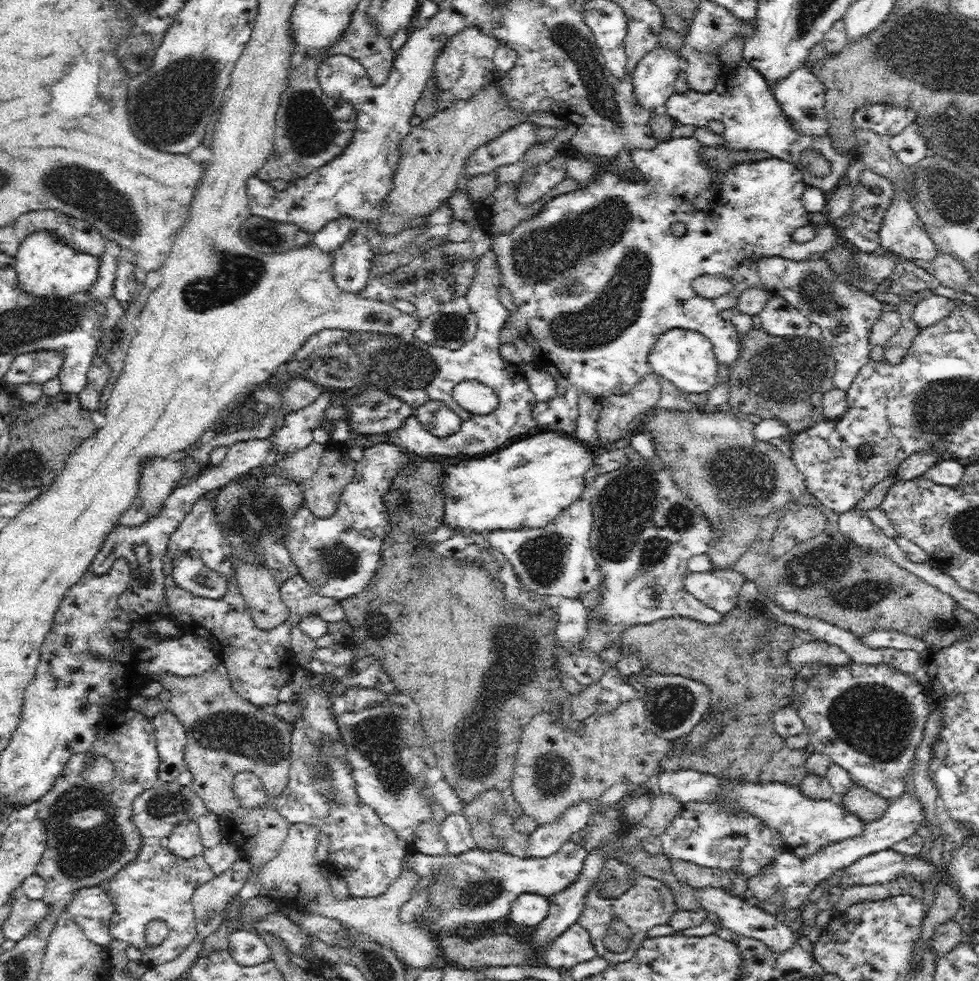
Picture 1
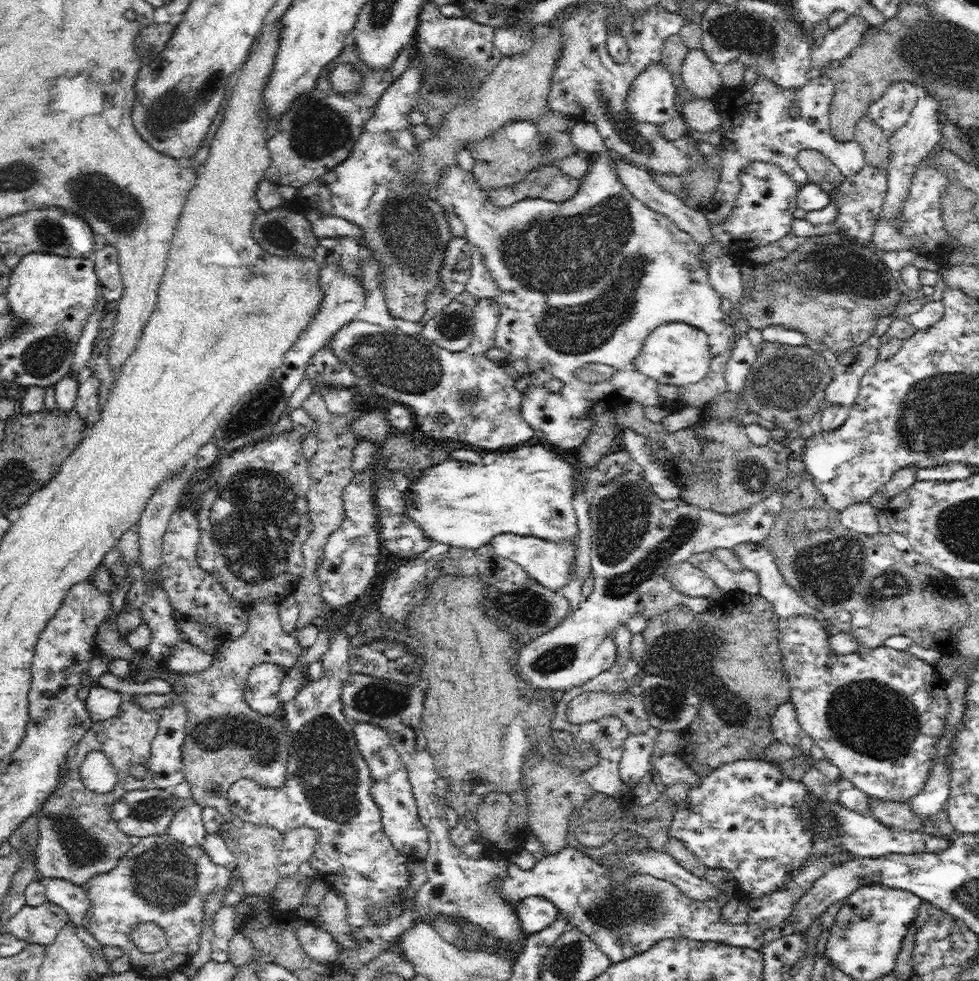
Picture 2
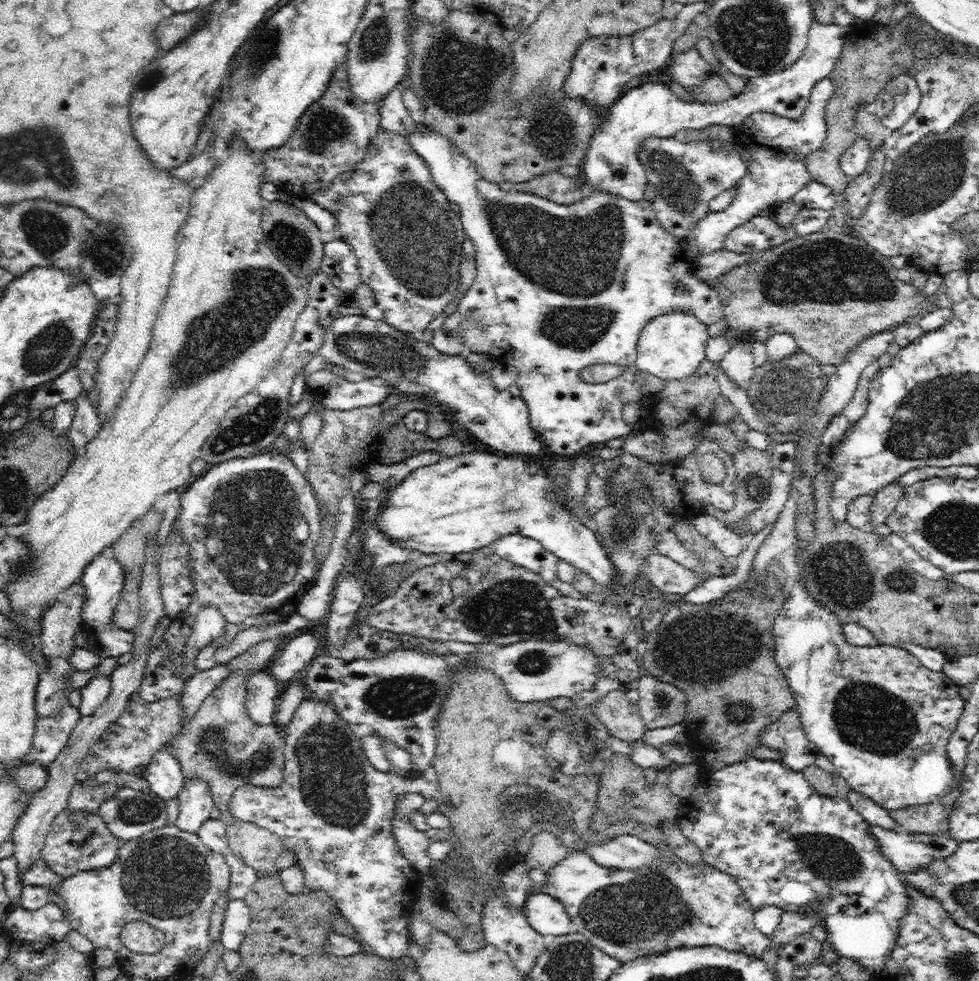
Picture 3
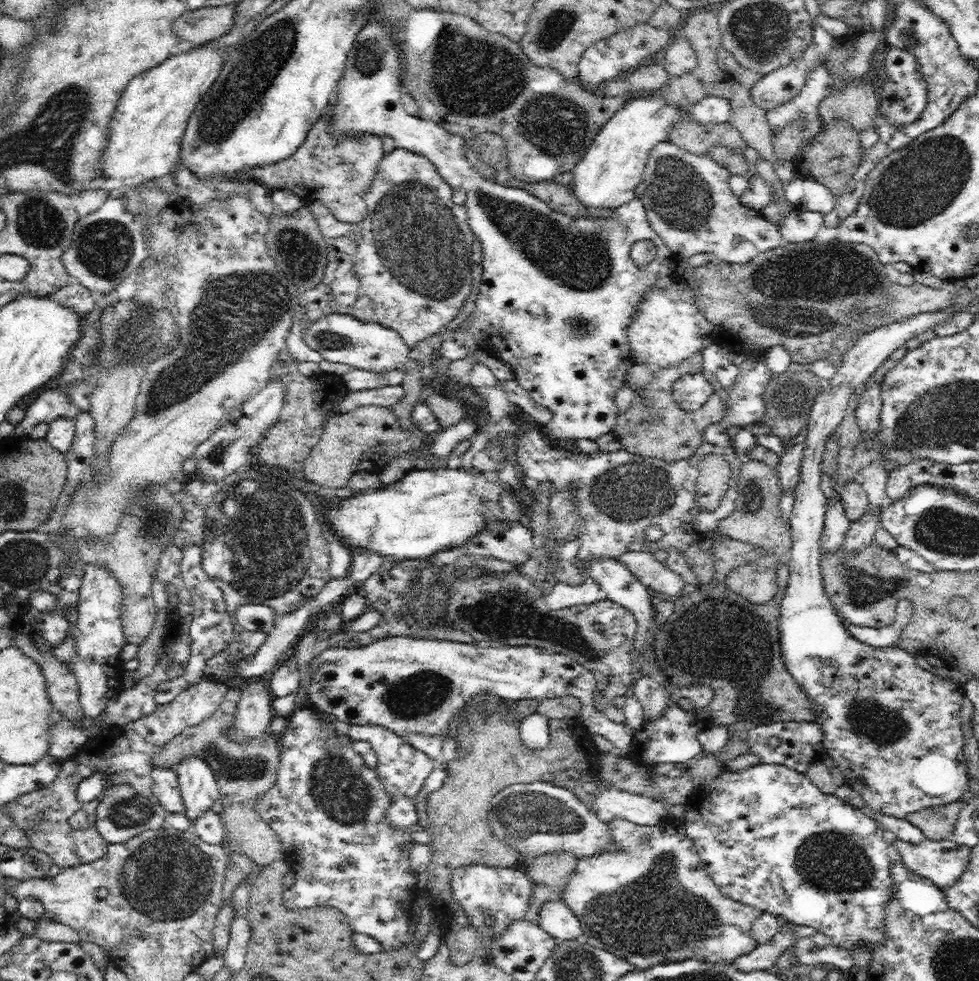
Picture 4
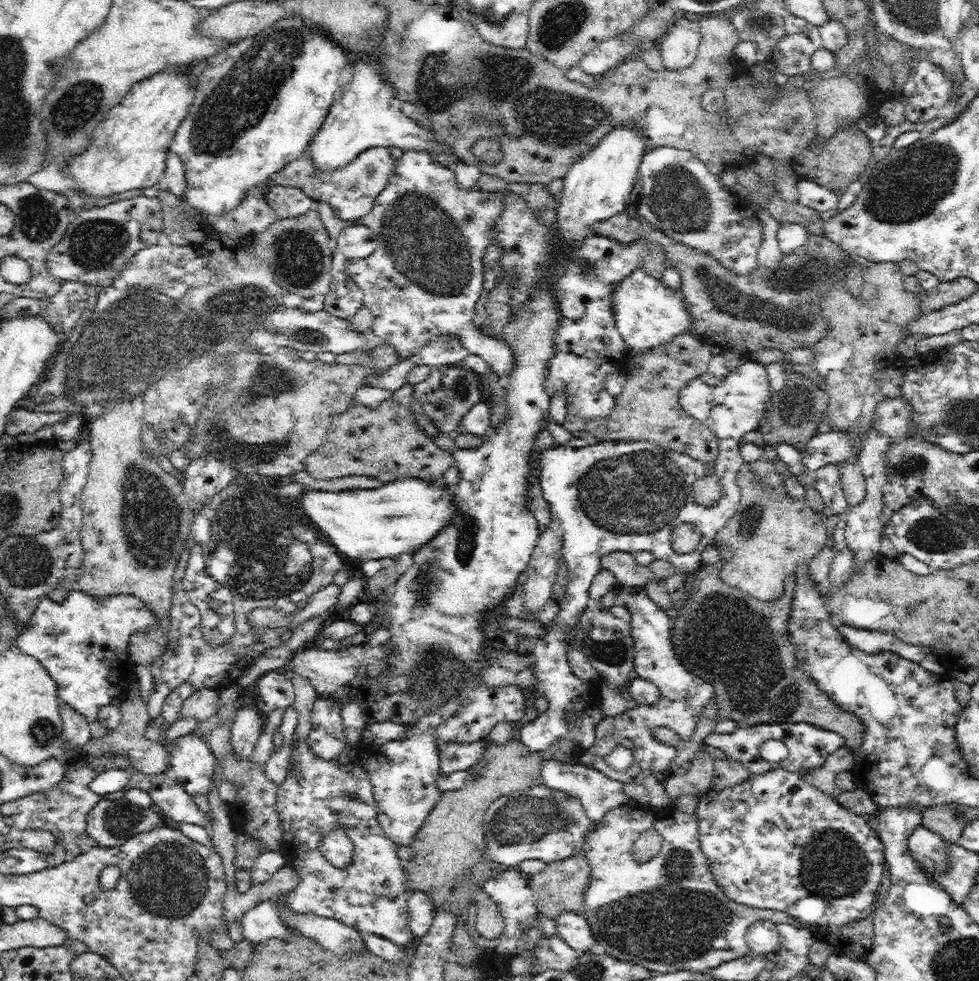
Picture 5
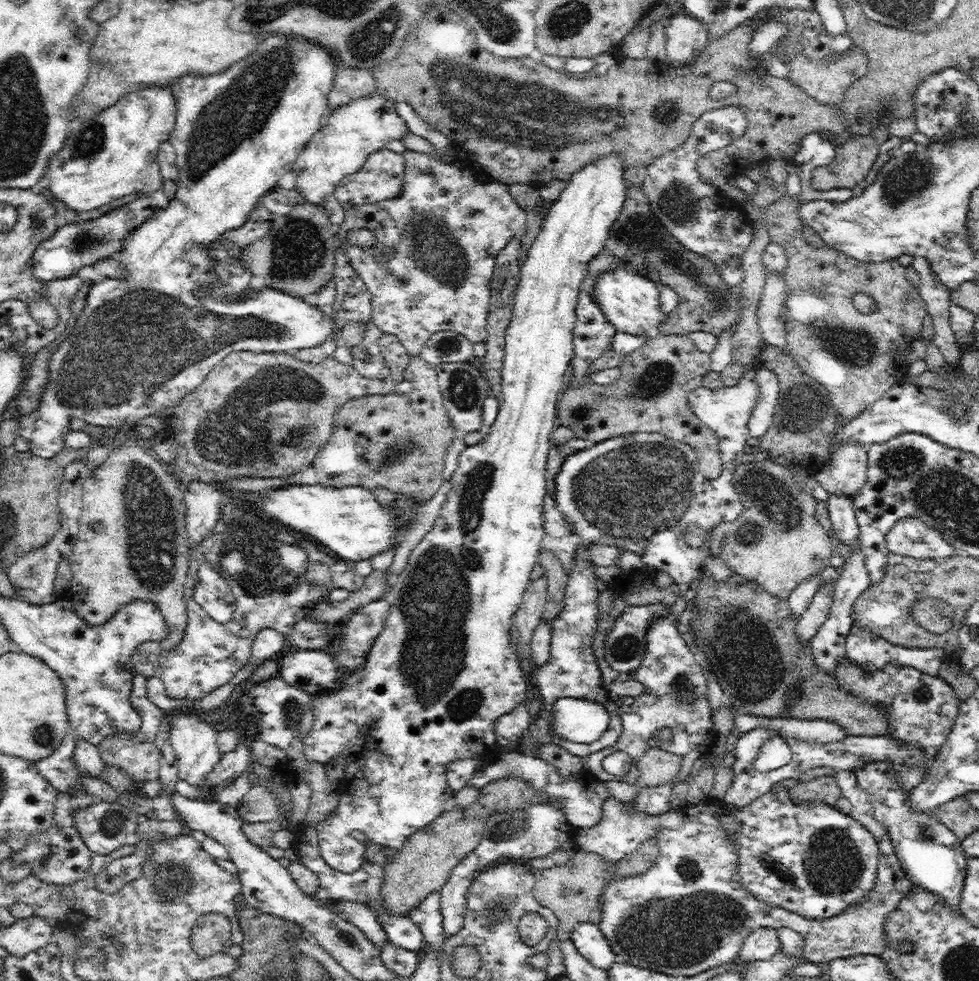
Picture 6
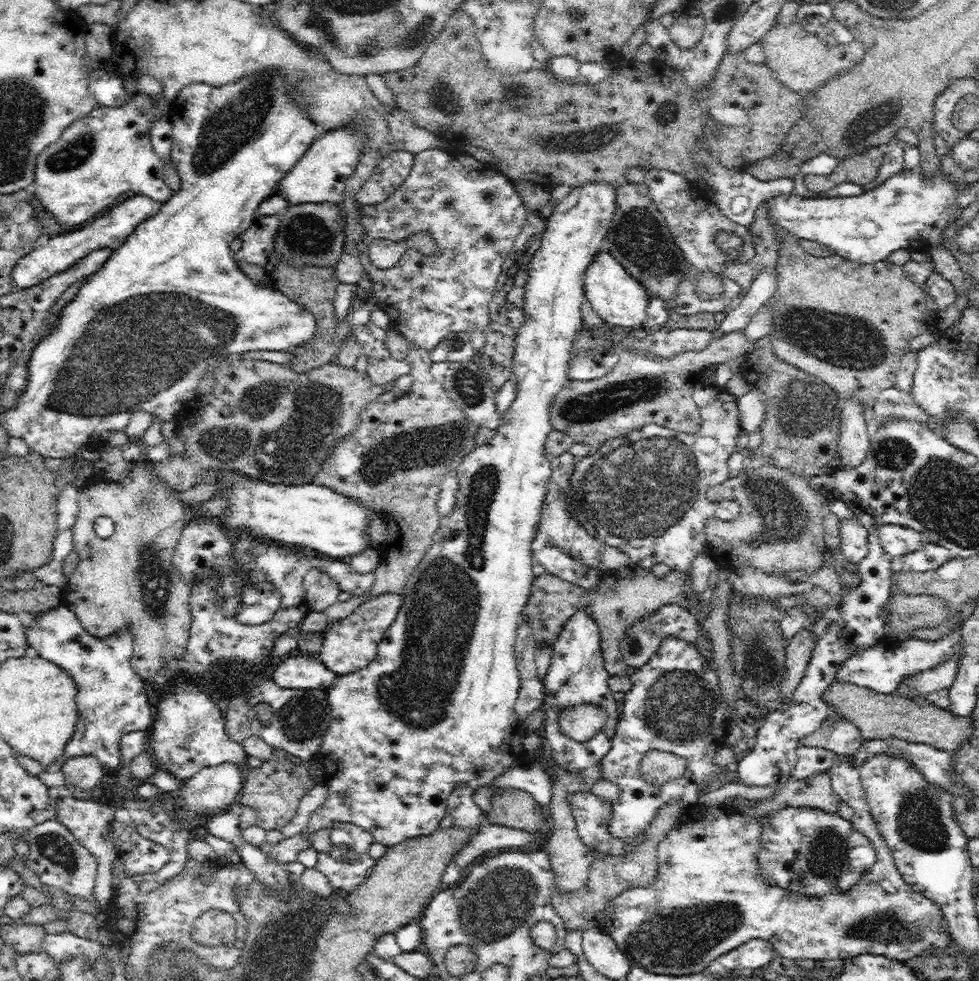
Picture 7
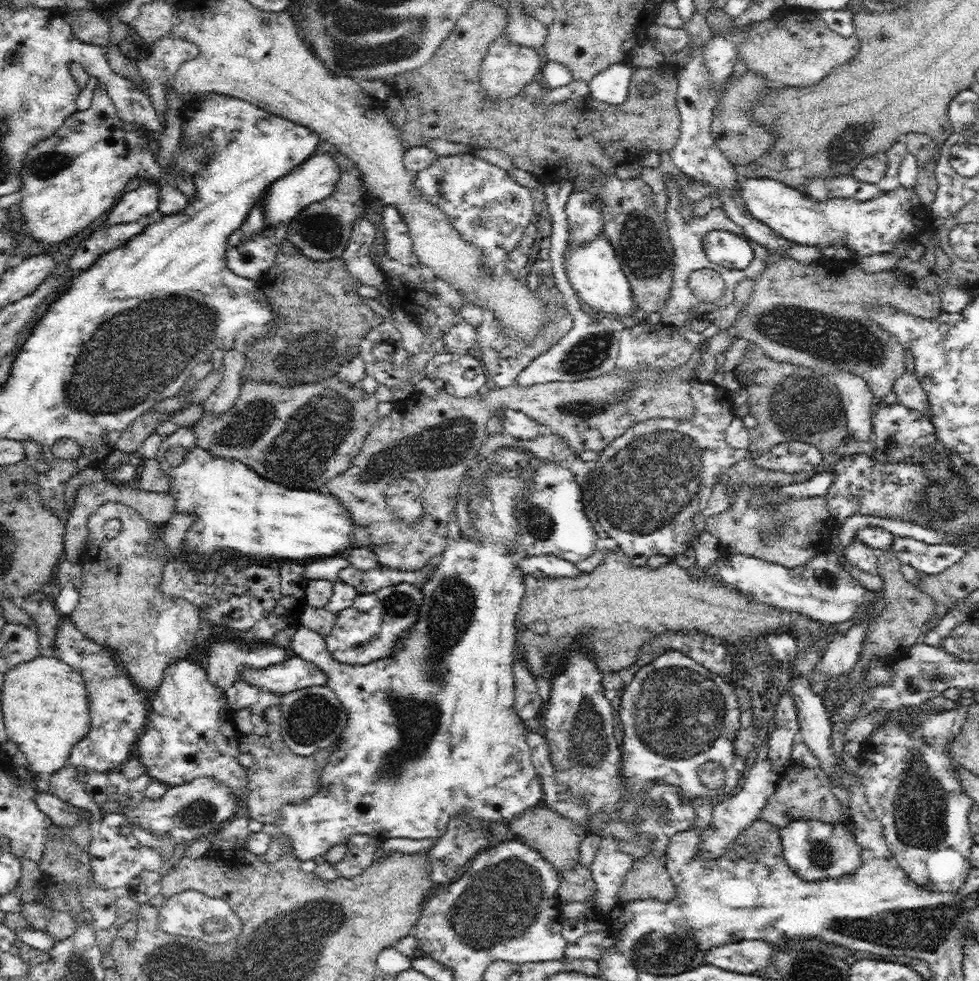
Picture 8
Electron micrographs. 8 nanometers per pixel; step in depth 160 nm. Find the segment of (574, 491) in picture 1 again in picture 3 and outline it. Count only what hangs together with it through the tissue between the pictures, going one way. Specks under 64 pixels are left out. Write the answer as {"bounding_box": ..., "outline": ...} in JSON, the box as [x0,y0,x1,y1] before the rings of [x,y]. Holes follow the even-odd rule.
{"bounding_box":[375,452,614,588],"outline":[[[471,452],[470,454],[458,454],[455,456],[442,456],[438,462],[428,466],[421,466],[410,472],[402,484],[398,484],[390,494],[385,496],[383,500],[383,507],[375,518],[375,524],[380,532],[386,534],[391,538],[392,543],[402,546],[402,548],[418,550],[417,554],[423,553],[424,555],[444,555],[444,554],[460,554],[460,552],[472,552],[482,547],[490,547],[500,538],[506,535],[519,534],[530,539],[536,540],[545,550],[552,552],[558,559],[570,563],[572,567],[580,571],[588,573],[595,581],[598,588],[604,586],[612,586],[614,584],[614,567],[609,560],[608,554],[604,551],[602,544],[596,538],[595,530],[590,525],[582,524],[580,519],[576,517],[575,511],[567,505],[563,500],[556,496],[556,488],[554,478],[547,474],[548,470],[542,465],[541,460],[528,459],[528,457],[512,457],[501,455],[500,453],[484,453],[484,452]]]}

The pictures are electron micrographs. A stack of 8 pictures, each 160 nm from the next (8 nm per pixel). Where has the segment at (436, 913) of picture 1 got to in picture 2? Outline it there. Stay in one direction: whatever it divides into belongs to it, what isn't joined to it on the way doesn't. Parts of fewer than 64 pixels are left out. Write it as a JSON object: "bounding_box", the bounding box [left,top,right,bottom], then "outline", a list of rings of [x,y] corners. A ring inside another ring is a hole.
{"bounding_box":[501,845,764,963],"outline":[[[567,845],[560,852],[548,854],[542,860],[536,861],[534,867],[527,871],[508,861],[508,872],[504,876],[501,896],[507,902],[513,904],[513,908],[518,902],[530,896],[543,897],[551,901],[560,912],[568,917],[574,929],[582,932],[596,943],[599,950],[605,956],[608,956],[612,963],[620,963],[632,958],[632,956],[647,952],[650,946],[662,940],[681,937],[701,942],[715,941],[740,948],[753,948],[755,950],[762,948],[764,930],[759,925],[751,921],[744,922],[744,924],[728,924],[728,922],[723,922],[723,918],[720,918],[722,908],[732,899],[738,898],[736,894],[740,894],[739,897],[746,897],[743,895],[738,881],[734,879],[734,875],[722,869],[707,868],[703,877],[709,880],[718,891],[722,891],[720,900],[717,900],[717,898],[691,900],[684,896],[672,882],[656,878],[651,874],[635,873],[626,883],[612,884],[608,868],[596,863],[592,860],[592,857],[584,854],[581,850]]]}

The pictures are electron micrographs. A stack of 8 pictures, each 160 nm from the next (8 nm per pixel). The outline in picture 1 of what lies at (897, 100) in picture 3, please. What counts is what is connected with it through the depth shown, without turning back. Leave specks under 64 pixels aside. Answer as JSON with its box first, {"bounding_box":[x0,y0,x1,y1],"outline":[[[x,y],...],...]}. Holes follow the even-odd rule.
{"bounding_box":[852,103,916,137],"outline":[[[876,103],[866,108],[858,108],[852,114],[852,128],[868,129],[876,131],[878,135],[893,137],[895,134],[900,134],[904,127],[914,121],[914,118],[916,113],[906,107]]]}

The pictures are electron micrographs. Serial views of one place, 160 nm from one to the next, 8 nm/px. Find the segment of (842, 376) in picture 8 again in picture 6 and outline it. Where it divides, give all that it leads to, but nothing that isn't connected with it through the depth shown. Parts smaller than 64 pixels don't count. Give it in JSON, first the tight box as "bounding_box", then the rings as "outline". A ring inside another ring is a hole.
{"bounding_box":[812,440,868,496],"outline":[[[854,440],[842,442],[823,470],[812,478],[828,494],[856,496],[868,482],[867,451]]]}

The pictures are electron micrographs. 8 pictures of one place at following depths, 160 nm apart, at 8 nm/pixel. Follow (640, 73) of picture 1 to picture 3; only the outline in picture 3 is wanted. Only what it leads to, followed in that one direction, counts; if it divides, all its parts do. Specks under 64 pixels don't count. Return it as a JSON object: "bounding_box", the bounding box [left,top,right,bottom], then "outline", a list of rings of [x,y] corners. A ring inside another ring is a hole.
{"bounding_box":[579,19,848,202],"outline":[[[814,19],[807,36],[807,47],[790,68],[750,79],[739,95],[728,100],[694,105],[679,99],[663,80],[632,84],[612,104],[600,131],[593,134],[579,179],[585,187],[591,186],[595,190],[616,194],[633,202],[644,202],[644,190],[648,182],[644,165],[638,159],[638,150],[646,138],[670,138],[679,131],[714,126],[734,127],[756,112],[770,112],[794,122],[801,121],[812,87],[834,71],[846,40],[847,29],[848,27],[824,24]]]}

